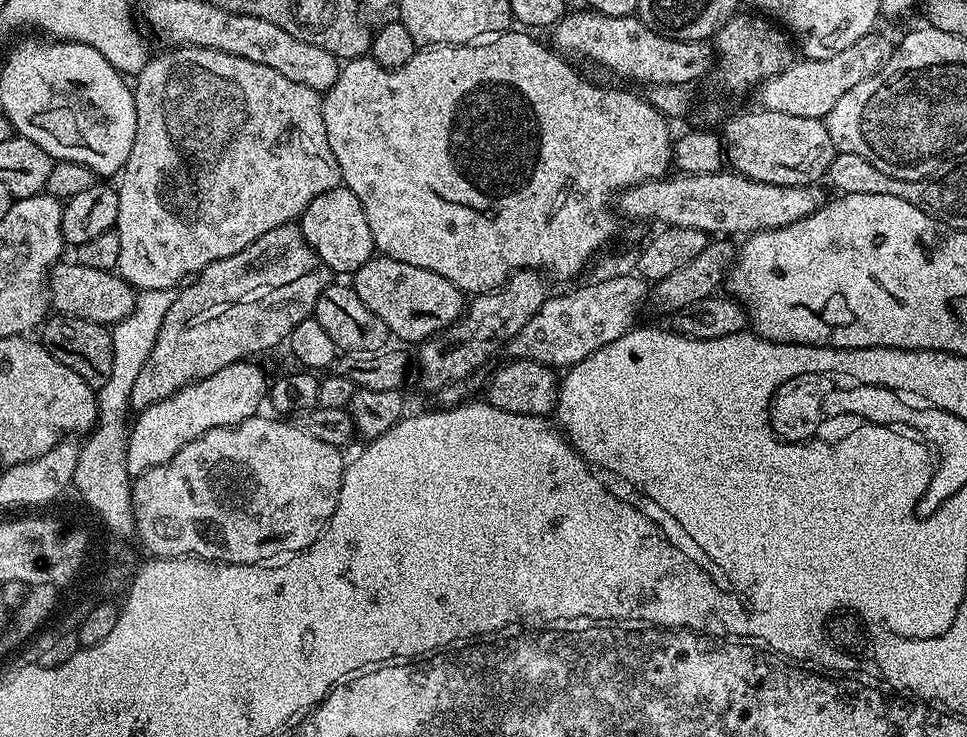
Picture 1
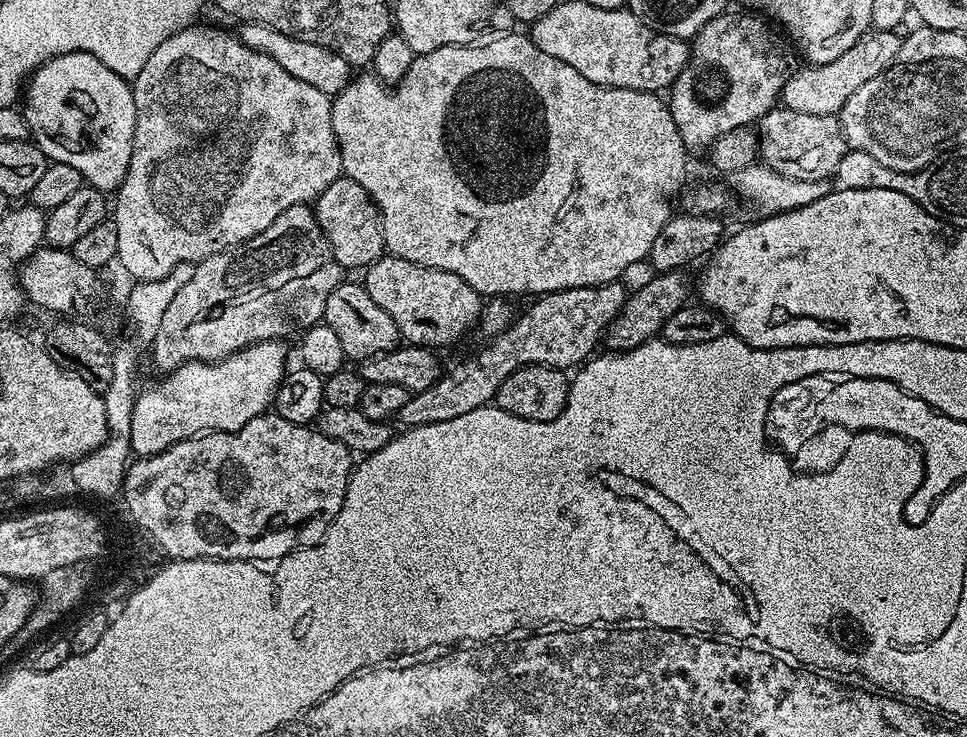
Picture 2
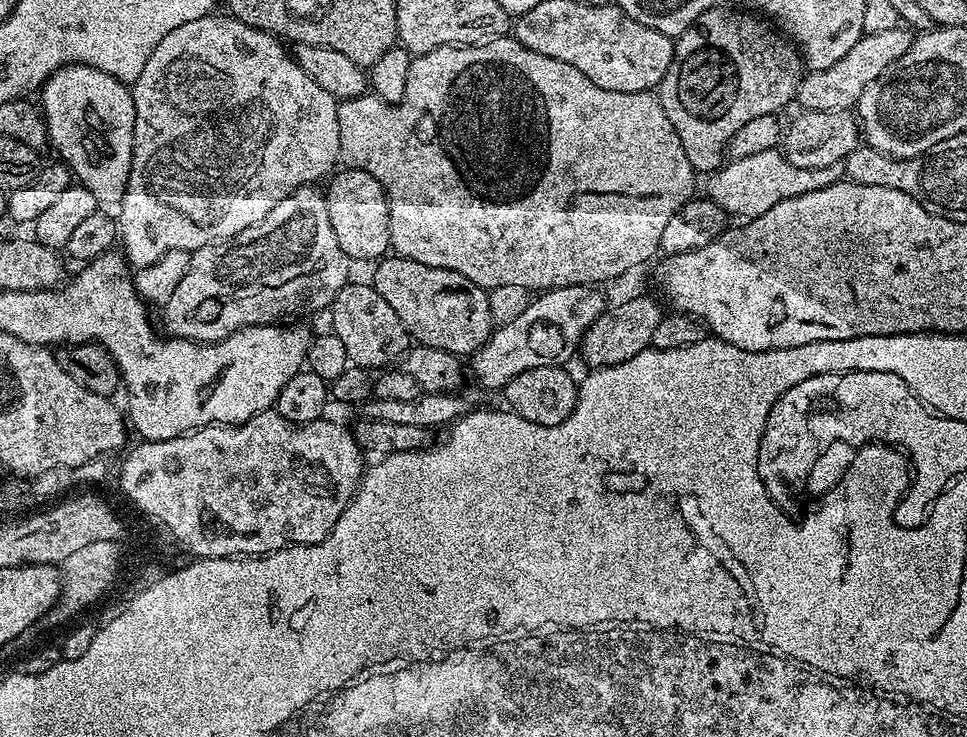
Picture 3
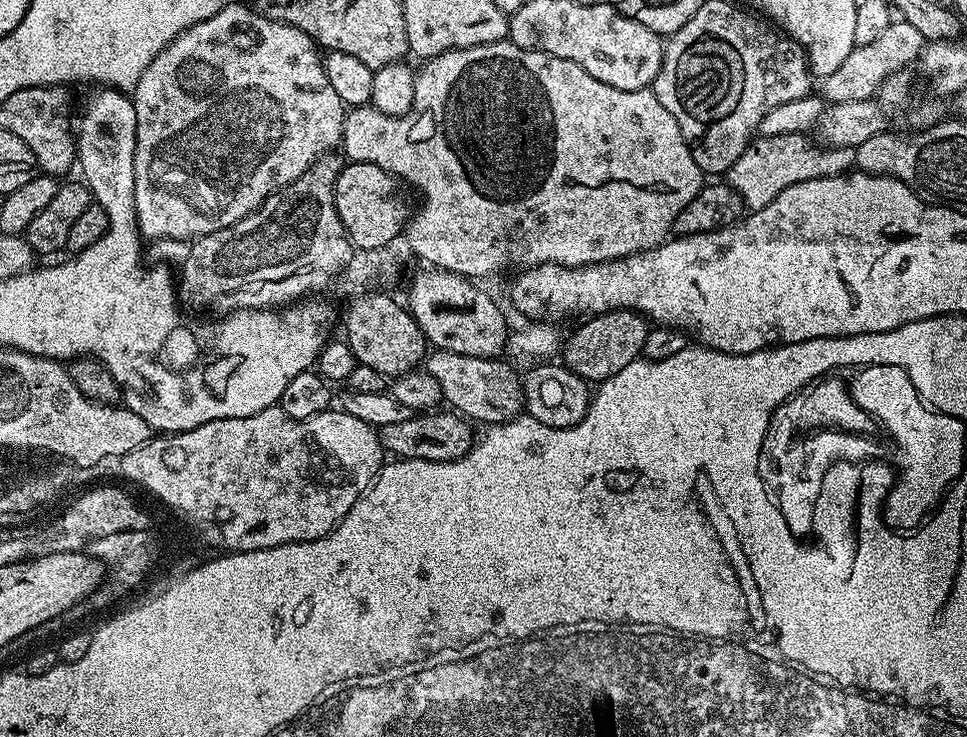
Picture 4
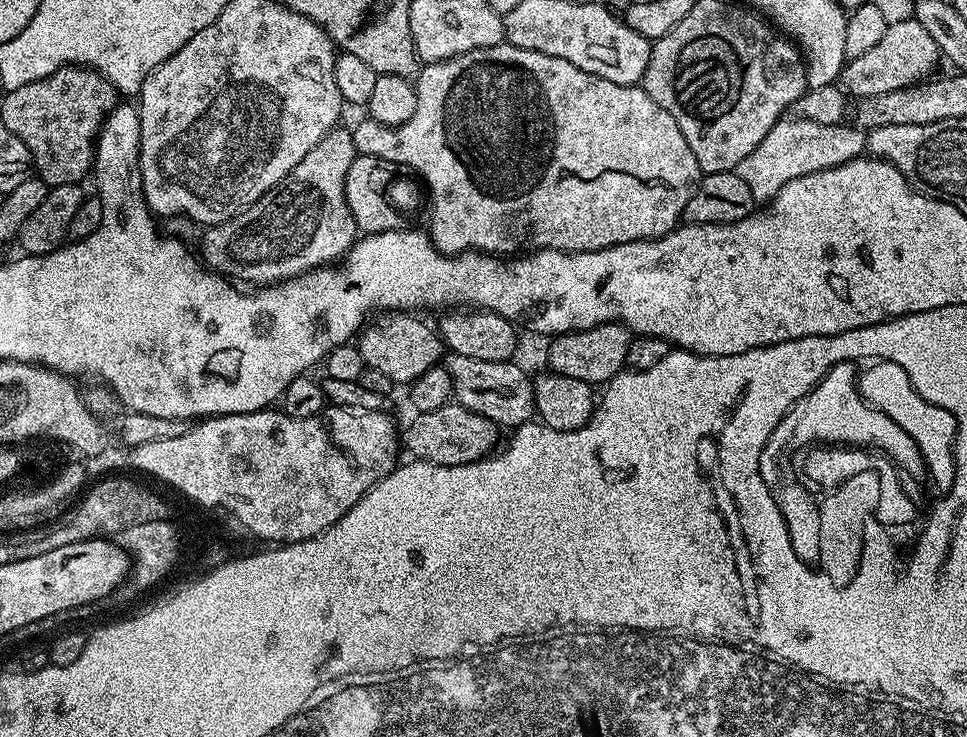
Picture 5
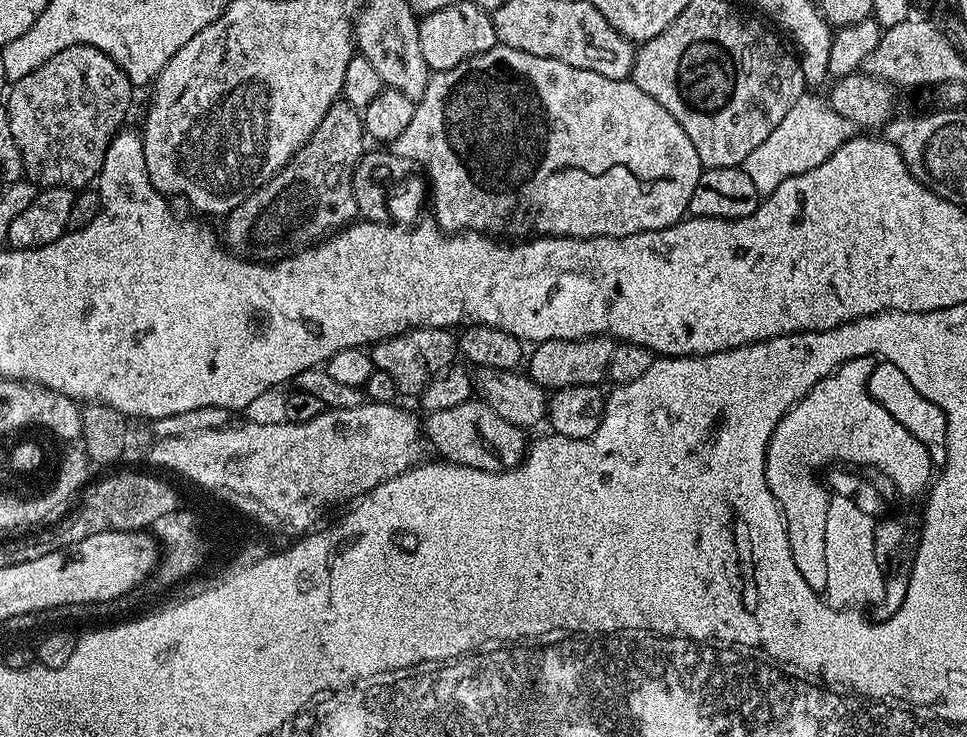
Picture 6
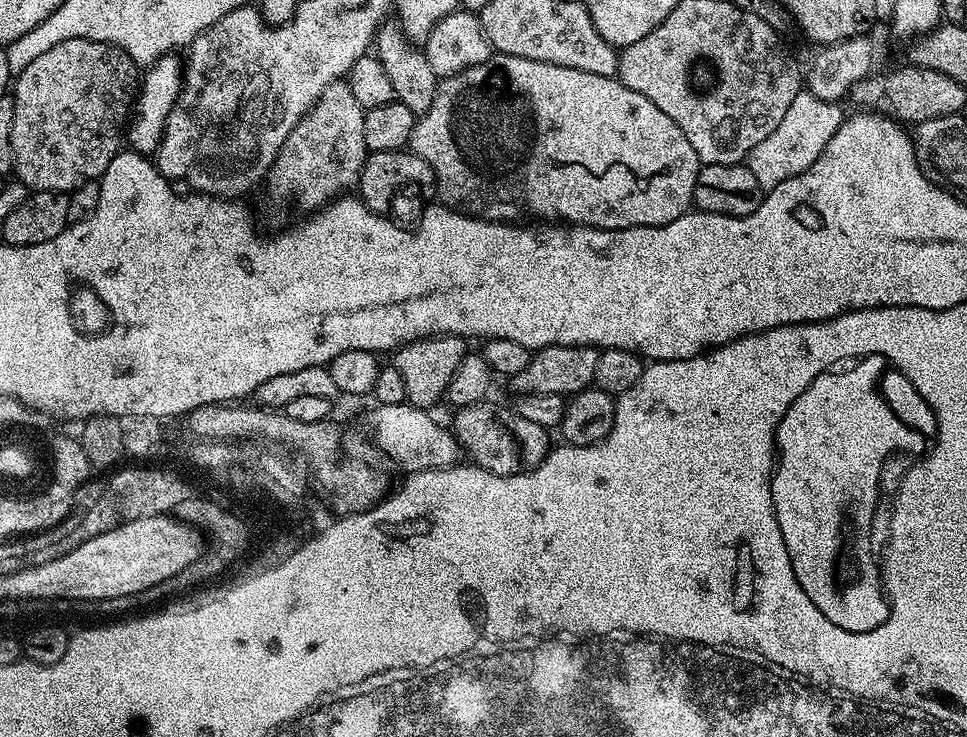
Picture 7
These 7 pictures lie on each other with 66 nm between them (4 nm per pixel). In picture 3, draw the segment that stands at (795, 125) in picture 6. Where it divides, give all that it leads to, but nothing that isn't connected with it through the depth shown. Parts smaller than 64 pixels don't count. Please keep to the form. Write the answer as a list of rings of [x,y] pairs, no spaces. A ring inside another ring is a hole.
[[[780,148],[761,150],[758,154],[750,154],[747,158],[729,159],[720,168],[707,177],[707,199],[718,202],[729,217],[741,216],[747,222],[766,214],[770,206],[778,206],[786,198],[798,198],[800,194],[810,194],[814,190],[822,190],[831,184],[840,183],[844,176],[843,163],[825,168],[803,168],[794,166]]]

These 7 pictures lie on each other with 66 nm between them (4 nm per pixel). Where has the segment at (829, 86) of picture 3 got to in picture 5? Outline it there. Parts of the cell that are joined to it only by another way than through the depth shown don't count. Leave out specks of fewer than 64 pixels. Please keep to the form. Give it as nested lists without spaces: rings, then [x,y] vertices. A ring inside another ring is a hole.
[[[915,18],[906,22],[894,22],[888,25],[886,34],[882,34],[881,40],[871,50],[866,50],[866,54],[845,63],[840,71],[839,83],[852,98],[890,94],[931,77],[939,60],[942,60],[942,53],[938,42],[930,38],[928,31]]]

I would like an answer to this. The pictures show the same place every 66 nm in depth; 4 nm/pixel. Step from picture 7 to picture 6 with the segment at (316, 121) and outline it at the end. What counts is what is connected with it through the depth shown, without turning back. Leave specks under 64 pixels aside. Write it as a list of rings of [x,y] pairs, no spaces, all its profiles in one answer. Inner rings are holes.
[[[347,102],[332,104],[322,122],[318,122],[318,130],[314,130],[312,137],[296,151],[288,165],[228,213],[223,221],[223,243],[245,258],[275,262],[353,223],[358,213],[352,179],[365,151],[361,113]]]

